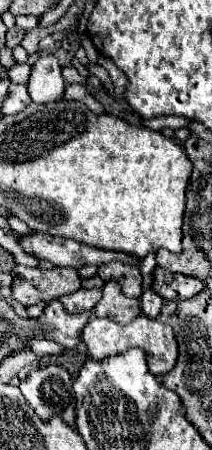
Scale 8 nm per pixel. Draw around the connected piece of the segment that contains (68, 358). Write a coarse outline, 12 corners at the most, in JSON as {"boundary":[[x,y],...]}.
{"boundary":[[64,350],[40,360],[40,366],[58,364],[76,376],[86,362],[86,354]]}

